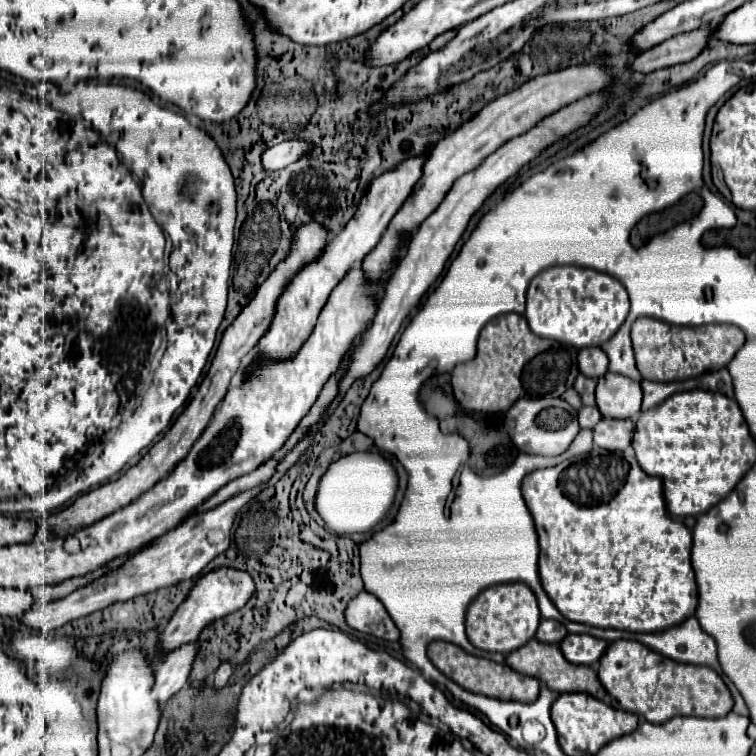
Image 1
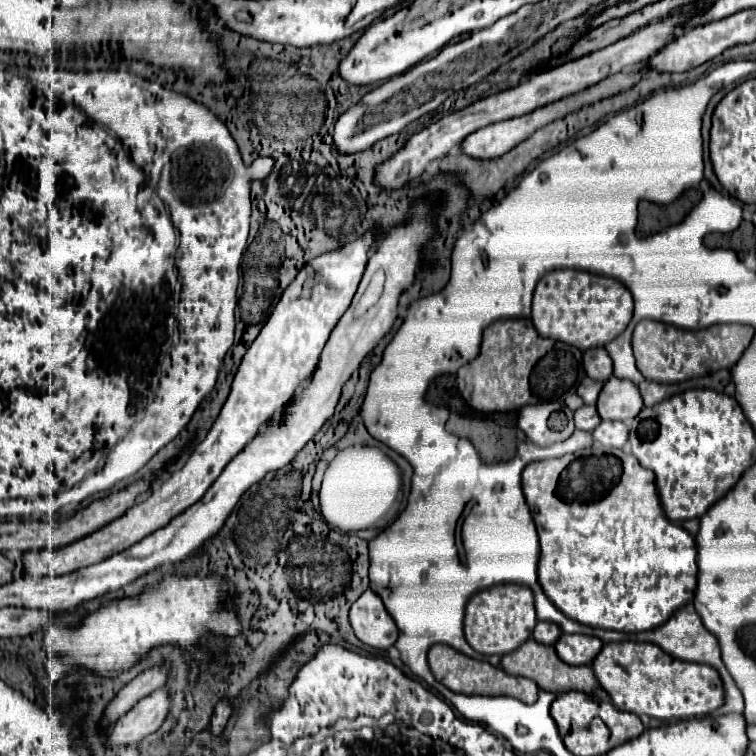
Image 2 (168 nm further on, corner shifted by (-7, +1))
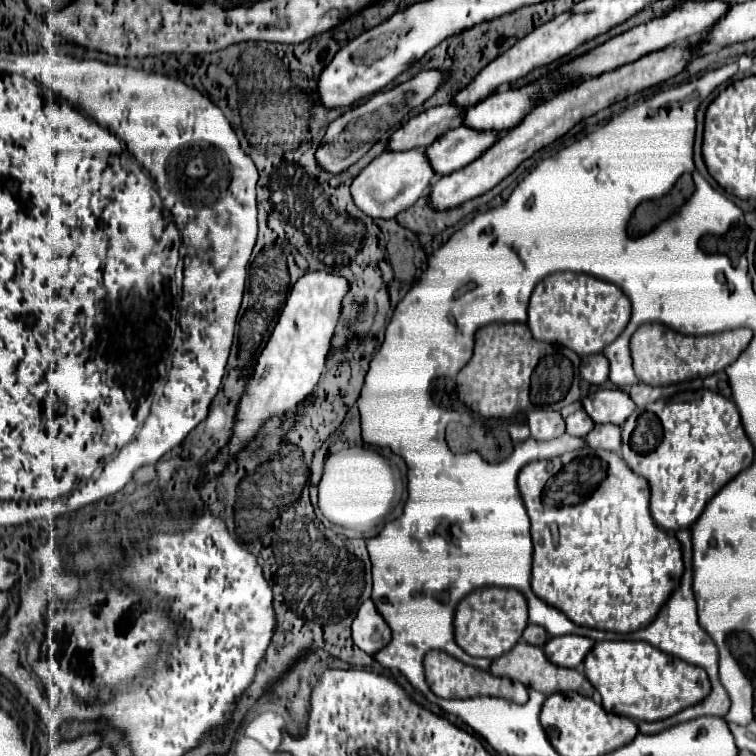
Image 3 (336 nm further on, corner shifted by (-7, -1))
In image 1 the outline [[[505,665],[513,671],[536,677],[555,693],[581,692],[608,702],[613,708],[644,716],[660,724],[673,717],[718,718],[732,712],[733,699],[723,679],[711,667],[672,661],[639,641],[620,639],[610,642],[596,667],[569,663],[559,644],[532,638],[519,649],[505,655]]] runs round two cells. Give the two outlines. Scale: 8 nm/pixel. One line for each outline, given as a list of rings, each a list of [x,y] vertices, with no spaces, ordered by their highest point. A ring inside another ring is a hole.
[[[532,638],[519,649],[515,649],[510,654],[505,655],[504,664],[508,665],[513,671],[522,673],[522,675],[536,677],[542,686],[547,687],[548,690],[555,691],[555,693],[588,693],[595,699],[599,699],[599,701],[608,702],[607,692],[604,690],[604,686],[600,684],[596,667],[569,663],[562,655],[559,644],[542,643],[542,641]]]
[[[620,639],[610,642],[599,664],[596,665],[597,677],[607,692],[608,703],[615,709],[629,711],[636,716],[644,716],[649,723],[660,724],[673,717],[718,718],[732,712],[733,699],[723,679],[711,667],[672,661],[639,641]]]

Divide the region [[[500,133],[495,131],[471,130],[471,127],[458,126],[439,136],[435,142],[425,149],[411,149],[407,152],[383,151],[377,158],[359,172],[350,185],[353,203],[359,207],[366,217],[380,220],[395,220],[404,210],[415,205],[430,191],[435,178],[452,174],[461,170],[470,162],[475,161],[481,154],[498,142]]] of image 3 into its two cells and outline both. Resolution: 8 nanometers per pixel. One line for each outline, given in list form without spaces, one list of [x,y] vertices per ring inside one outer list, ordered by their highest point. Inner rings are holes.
[[[458,126],[439,136],[435,142],[424,149],[430,159],[431,169],[436,178],[461,170],[470,162],[498,142],[500,133],[495,131],[471,130],[471,127]]]
[[[411,149],[407,152],[383,151],[377,158],[359,172],[350,185],[353,203],[366,217],[380,220],[395,220],[404,210],[415,205],[430,191],[436,175],[431,169],[430,159],[424,149]]]

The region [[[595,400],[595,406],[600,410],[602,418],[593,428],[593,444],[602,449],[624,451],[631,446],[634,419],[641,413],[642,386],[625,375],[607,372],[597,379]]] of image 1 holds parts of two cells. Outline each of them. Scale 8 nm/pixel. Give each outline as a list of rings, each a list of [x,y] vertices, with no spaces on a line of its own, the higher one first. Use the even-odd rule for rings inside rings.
[[[607,372],[597,379],[595,400],[602,418],[634,420],[641,413],[642,386],[625,375]]]
[[[601,418],[593,428],[593,444],[607,450],[627,449],[631,446],[634,420]]]

